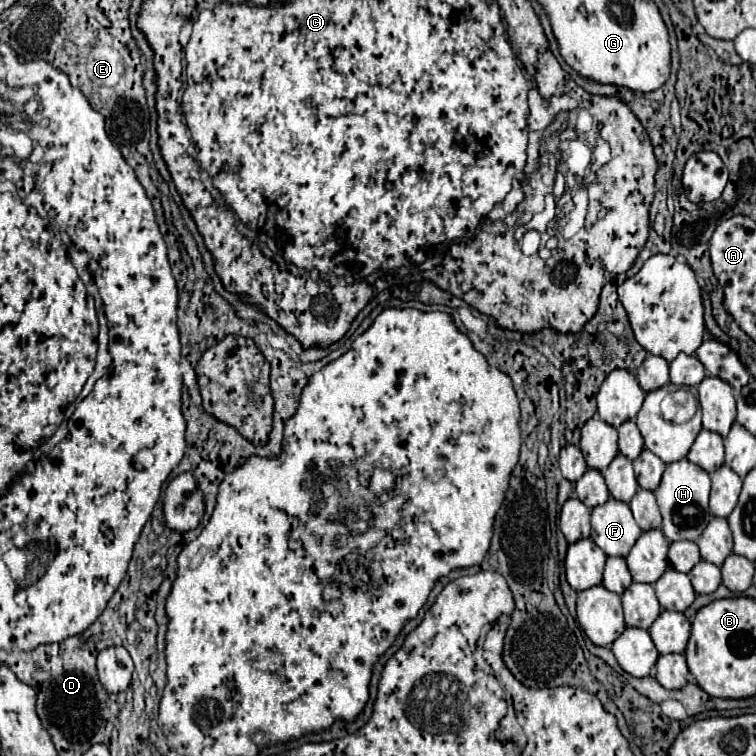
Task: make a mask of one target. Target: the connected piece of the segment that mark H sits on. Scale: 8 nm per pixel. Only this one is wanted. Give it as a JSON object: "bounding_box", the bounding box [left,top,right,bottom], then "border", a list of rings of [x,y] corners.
{"bounding_box":[654,459,710,541],"border":[[[688,459],[668,463],[662,475],[660,487],[654,491],[660,513],[662,513],[662,533],[670,541],[694,541],[702,535],[706,525],[710,523],[708,511],[708,493],[710,493],[710,477],[698,465],[692,465]]]}

